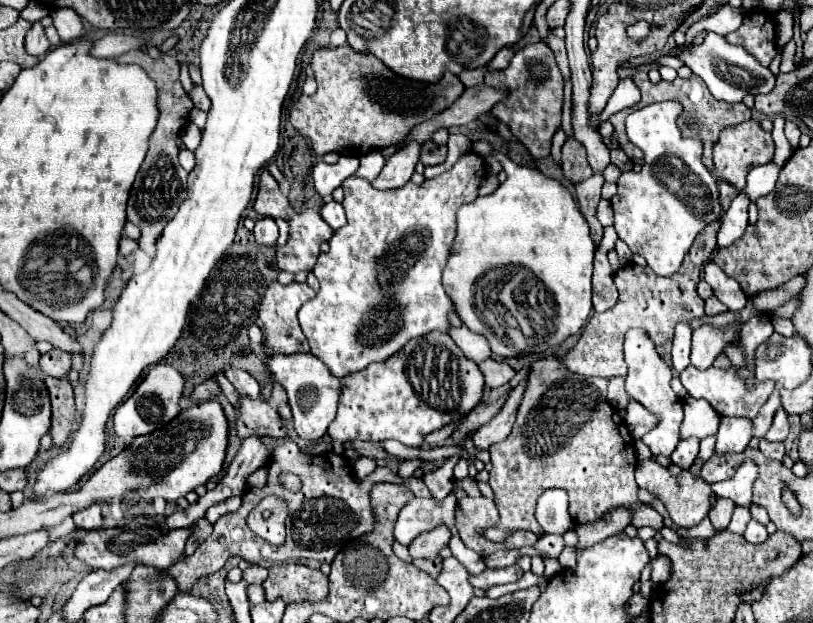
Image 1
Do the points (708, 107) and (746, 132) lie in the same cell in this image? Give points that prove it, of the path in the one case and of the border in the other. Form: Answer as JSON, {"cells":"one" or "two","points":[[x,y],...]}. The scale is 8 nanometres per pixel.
{"cells":"two","points":[[711,171],[713,170],[713,149],[720,139],[722,130],[741,124],[751,117]]}

